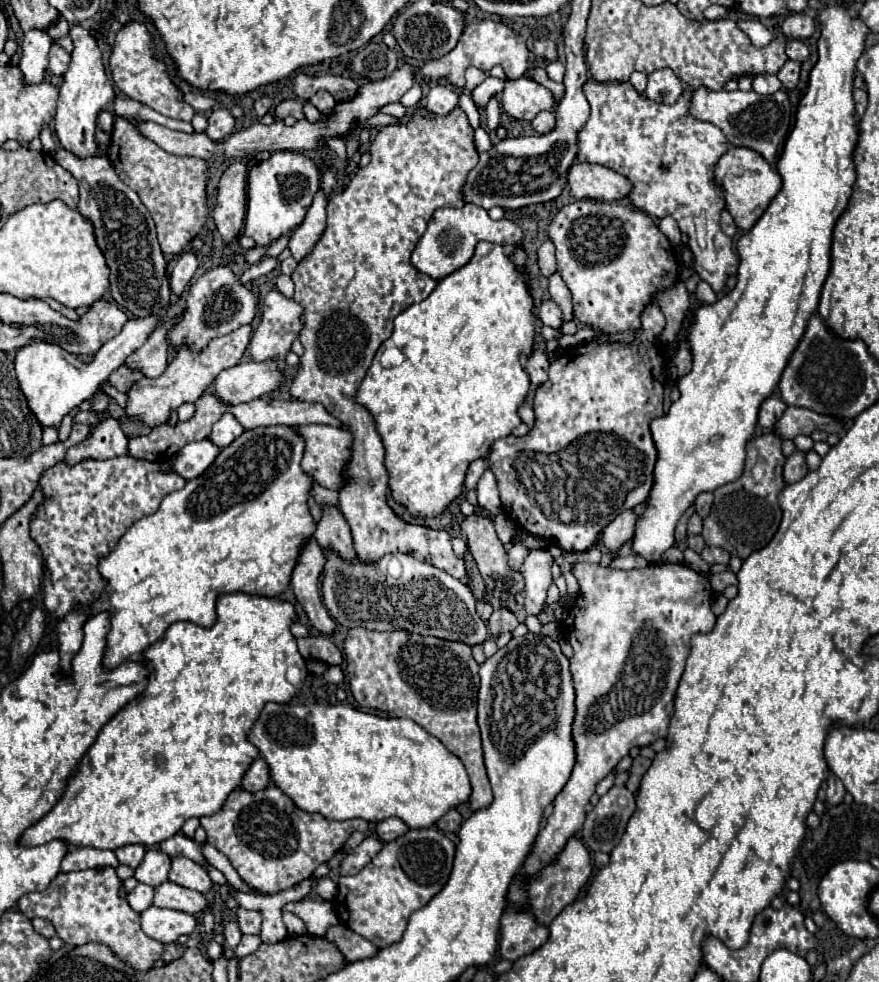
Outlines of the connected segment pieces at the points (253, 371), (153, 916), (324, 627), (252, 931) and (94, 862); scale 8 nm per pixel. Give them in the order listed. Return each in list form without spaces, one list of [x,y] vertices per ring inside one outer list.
[[[251,359],[221,371],[215,379],[215,395],[229,405],[239,405],[275,391],[281,381],[283,373],[273,359],[269,363]]]
[[[149,907],[141,913],[141,929],[145,935],[161,941],[161,943],[173,943],[181,935],[191,935],[197,927],[197,919],[191,913],[185,911],[173,911],[173,909],[161,909],[161,907]]]
[[[311,539],[305,549],[301,551],[299,563],[293,571],[293,579],[291,585],[295,589],[295,595],[299,599],[299,603],[303,605],[305,613],[309,615],[313,627],[331,637],[335,631],[335,621],[329,617],[327,609],[323,607],[321,599],[319,599],[319,589],[317,589],[317,579],[319,573],[323,571],[325,565],[325,555],[321,551],[321,547],[315,543],[315,539]]]
[[[229,891],[229,897],[227,897],[227,907],[235,909],[235,913],[237,913],[237,923],[239,923],[241,933],[245,933],[245,935],[259,935],[259,931],[261,931],[261,913],[243,909],[243,907],[235,901],[233,891]]]
[[[79,847],[65,855],[61,863],[61,871],[81,871],[81,869],[93,869],[93,867],[117,867],[119,861],[113,851],[101,851],[95,847]]]

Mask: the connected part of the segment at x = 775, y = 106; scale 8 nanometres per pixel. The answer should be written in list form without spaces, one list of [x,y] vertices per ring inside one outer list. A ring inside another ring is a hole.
[[[699,87],[691,95],[689,115],[693,115],[697,121],[717,125],[733,147],[753,149],[769,165],[775,165],[779,143],[783,143],[791,127],[791,105],[783,89],[773,95],[759,95],[755,91],[709,91],[707,87]]]

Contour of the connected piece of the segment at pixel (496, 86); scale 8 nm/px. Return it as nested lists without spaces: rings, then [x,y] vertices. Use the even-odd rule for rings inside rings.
[[[493,77],[485,79],[481,85],[477,85],[477,87],[471,91],[473,103],[475,103],[479,109],[483,109],[483,107],[487,105],[487,101],[493,97],[493,93],[499,93],[499,91],[503,89],[503,83],[505,83],[505,81],[493,79]]]

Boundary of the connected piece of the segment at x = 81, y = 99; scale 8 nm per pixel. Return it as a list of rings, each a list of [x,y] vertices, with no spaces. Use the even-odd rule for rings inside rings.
[[[71,25],[69,37],[73,39],[73,53],[71,53],[71,67],[63,77],[63,83],[59,87],[59,103],[57,103],[57,115],[55,115],[55,133],[59,137],[59,143],[75,153],[77,157],[89,157],[97,155],[97,143],[93,139],[95,135],[95,117],[101,109],[111,107],[115,99],[115,87],[113,81],[107,77],[101,51],[97,47],[97,41],[91,37],[87,29],[81,25]]]

